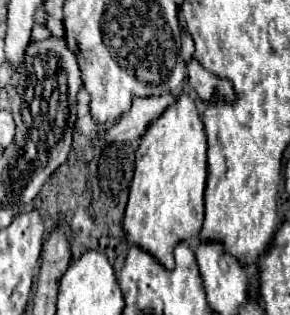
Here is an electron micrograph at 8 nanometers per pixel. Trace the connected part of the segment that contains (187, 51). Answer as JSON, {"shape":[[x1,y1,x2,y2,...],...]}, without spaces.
{"shape":[[183,32,183,36,181,36,181,42,183,42,181,54,183,54,185,62,189,62,189,60,191,60,191,56,193,56,193,52,195,52,195,44,193,44,193,38,191,38,191,34,189,34,189,32]]}

